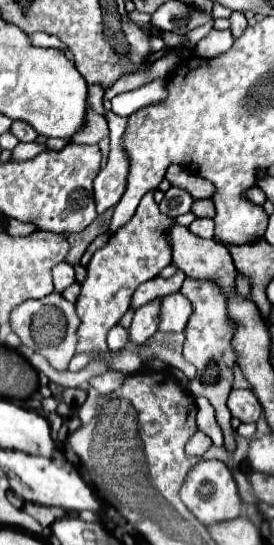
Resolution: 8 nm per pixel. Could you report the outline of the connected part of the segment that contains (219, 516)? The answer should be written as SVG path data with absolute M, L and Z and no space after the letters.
M202 459L200 463L196 463L196 467L192 467L192 471L186 475L186 479L182 483L180 497L182 497L184 505L204 525L228 521L228 519L234 519L240 515L240 495L238 495L236 481L232 477L232 471L226 467L226 463L222 463L218 459Z

